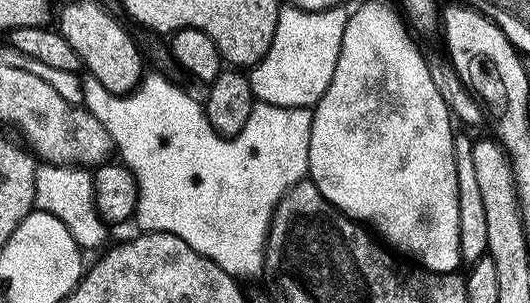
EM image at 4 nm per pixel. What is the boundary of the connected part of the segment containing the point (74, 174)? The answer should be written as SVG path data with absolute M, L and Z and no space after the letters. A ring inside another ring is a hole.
M39 165L34 204L41 213L56 216L56 220L60 220L60 224L64 224L64 228L72 232L72 240L76 240L76 244L82 247L83 251L101 251L107 245L105 242L108 227L96 208L94 175L89 169L81 166Z

